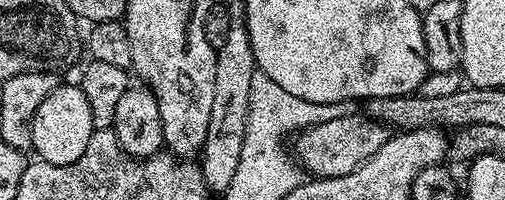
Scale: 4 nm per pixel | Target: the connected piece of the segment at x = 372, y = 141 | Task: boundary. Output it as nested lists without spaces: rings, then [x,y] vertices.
[[[353,114],[334,118],[320,125],[312,125],[310,128],[298,132],[296,136],[298,141],[295,142],[292,152],[297,163],[307,173],[310,171],[311,177],[343,176],[352,174],[352,170],[356,170],[364,162],[368,162],[368,158],[372,158],[372,154],[376,154],[376,150],[380,150],[380,146],[384,146],[387,138],[386,125],[370,119],[365,114]]]

